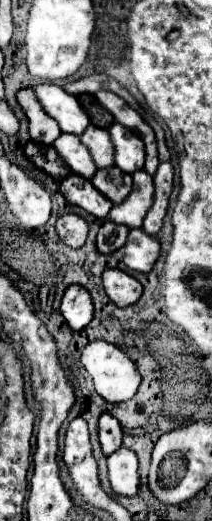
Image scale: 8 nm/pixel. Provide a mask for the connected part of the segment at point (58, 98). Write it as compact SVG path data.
M43 83L37 85L33 91L41 101L43 109L47 111L47 115L51 115L59 123L63 133L81 135L87 129L89 125L87 113L79 107L77 99L69 95L63 87L55 83Z

